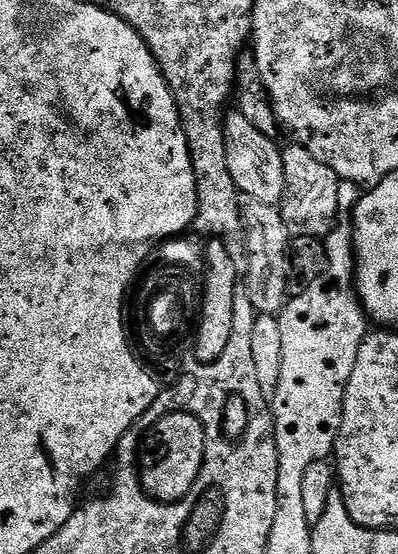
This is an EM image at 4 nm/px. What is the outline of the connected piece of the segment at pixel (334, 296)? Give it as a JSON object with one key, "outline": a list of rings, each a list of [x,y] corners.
{"outline":[[[339,181],[338,221],[324,239],[326,267],[324,276],[312,283],[312,288],[302,290],[287,301],[282,313],[277,315],[276,333],[281,337],[280,382],[272,399],[274,411],[274,431],[278,449],[278,475],[276,492],[280,496],[298,496],[303,487],[304,472],[312,464],[325,462],[333,455],[336,436],[344,408],[344,392],[348,380],[352,380],[352,368],[356,368],[356,356],[360,344],[368,333],[368,315],[362,309],[356,285],[356,251],[354,248],[353,212],[358,205],[360,186],[357,182]]]}

